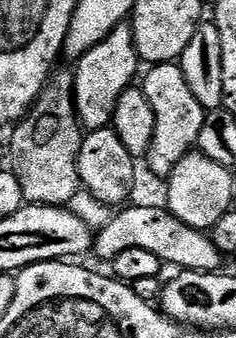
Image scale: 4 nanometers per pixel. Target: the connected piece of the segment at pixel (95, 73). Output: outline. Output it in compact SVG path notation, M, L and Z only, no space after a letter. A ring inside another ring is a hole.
M128 23L119 25L99 46L95 46L87 55L76 61L73 77L73 97L77 107L77 118L86 133L100 128L110 127L113 123L115 106L119 102L119 94L127 90L136 80L139 57L132 27Z

